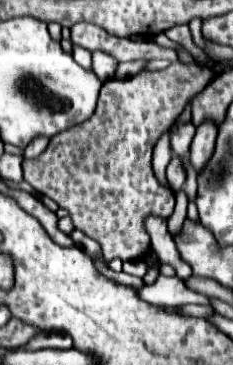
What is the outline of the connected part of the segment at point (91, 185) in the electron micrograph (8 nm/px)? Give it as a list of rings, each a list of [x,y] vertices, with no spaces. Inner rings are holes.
[[[172,63],[164,71],[140,71],[134,77],[126,79],[108,79],[100,89],[98,107],[94,113],[94,119],[88,119],[86,123],[72,127],[70,131],[64,131],[62,135],[56,135],[50,139],[46,151],[38,159],[24,159],[24,179],[42,195],[52,197],[58,207],[66,209],[70,213],[70,219],[74,227],[94,241],[100,243],[102,253],[106,261],[120,257],[122,261],[134,261],[142,259],[150,253],[150,235],[146,231],[146,217],[156,215],[162,219],[168,219],[174,211],[174,193],[160,185],[152,171],[152,149],[158,141],[158,137],[174,123],[174,119],[182,113],[186,103],[200,93],[214,73],[208,67],[200,65],[182,65]],[[54,169],[66,169],[66,179],[58,185],[50,185],[50,175]]]

